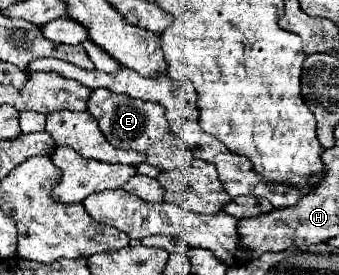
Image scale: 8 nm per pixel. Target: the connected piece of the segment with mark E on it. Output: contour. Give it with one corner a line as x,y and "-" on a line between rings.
95,89
89,97
87,111
97,119
103,135
111,145
115,145
117,149
133,149
139,153
147,153
147,161
159,167
161,171
187,167
193,161
191,151
183,145
183,141
179,141
179,137
175,137
175,133
171,133
163,115
163,107
159,103
133,99
129,95
119,95
109,89

